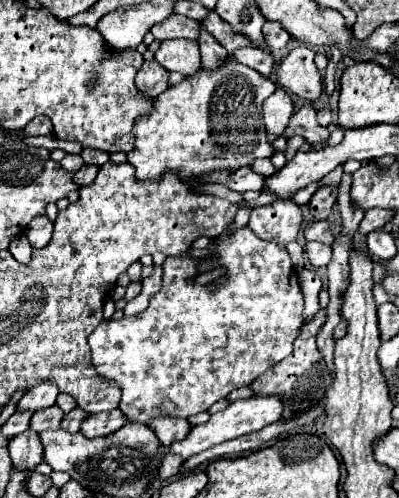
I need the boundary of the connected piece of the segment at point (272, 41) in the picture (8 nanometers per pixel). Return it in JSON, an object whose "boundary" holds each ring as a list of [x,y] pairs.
{"boundary":[[[265,22],[263,24],[263,34],[265,34],[265,40],[269,42],[269,46],[273,48],[273,50],[279,50],[279,48],[285,48],[287,46],[287,42],[289,42],[289,34],[287,34],[287,30],[279,24],[279,22]]]}

